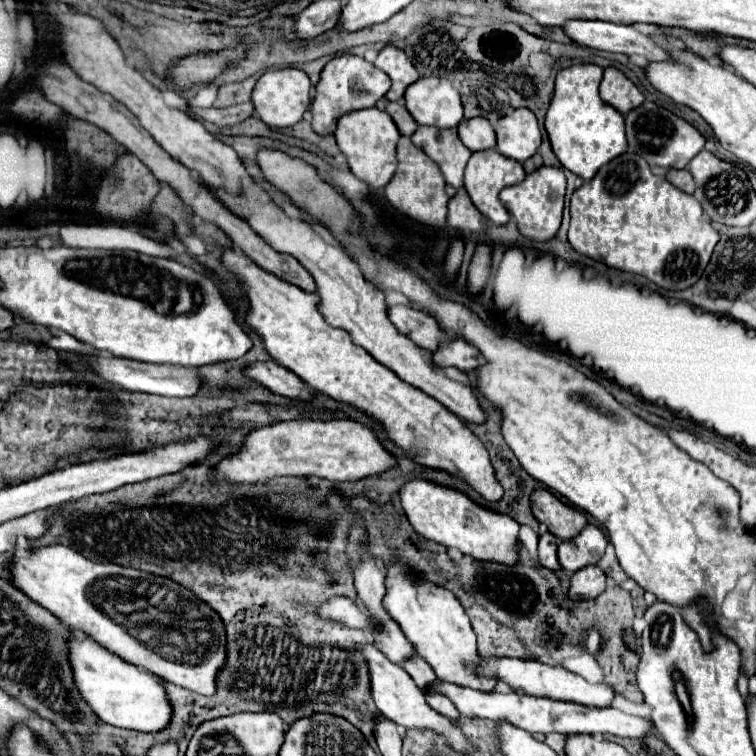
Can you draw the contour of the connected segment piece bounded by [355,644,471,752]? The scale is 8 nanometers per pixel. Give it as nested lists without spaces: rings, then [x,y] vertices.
[[[355,644],[355,650],[359,650],[363,654],[367,666],[369,666],[369,692],[371,692],[375,706],[379,708],[379,712],[383,716],[387,716],[389,720],[395,720],[397,724],[401,724],[405,728],[431,728],[431,730],[447,736],[449,744],[459,752],[471,750],[471,744],[461,734],[461,730],[457,726],[453,726],[449,722],[449,718],[437,714],[435,710],[431,710],[427,706],[423,690],[417,688],[417,684],[411,680],[411,676],[399,664],[393,664],[391,660],[387,660],[387,656],[381,650],[377,650],[373,644]]]

